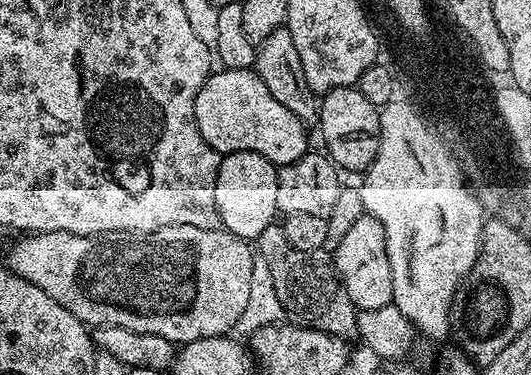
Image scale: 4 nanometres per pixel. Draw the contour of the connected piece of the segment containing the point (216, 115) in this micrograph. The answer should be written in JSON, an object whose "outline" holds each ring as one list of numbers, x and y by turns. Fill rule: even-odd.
{"outline":[[218,69,211,73,204,81,200,93,196,93,194,116,196,125,200,129,200,137,204,137,204,141,208,145,212,145,212,149,221,156,241,151,260,153,260,157,264,157,269,163,273,163,275,167,279,168,292,161,300,161,300,157,304,157,308,153,308,147,306,147,307,124,302,123,300,117,296,117,296,113,292,113,292,109,280,105,280,101,276,101,276,97,272,97,272,93,268,93,268,85,264,85,264,81,260,81,257,71,253,69,248,71]]}

